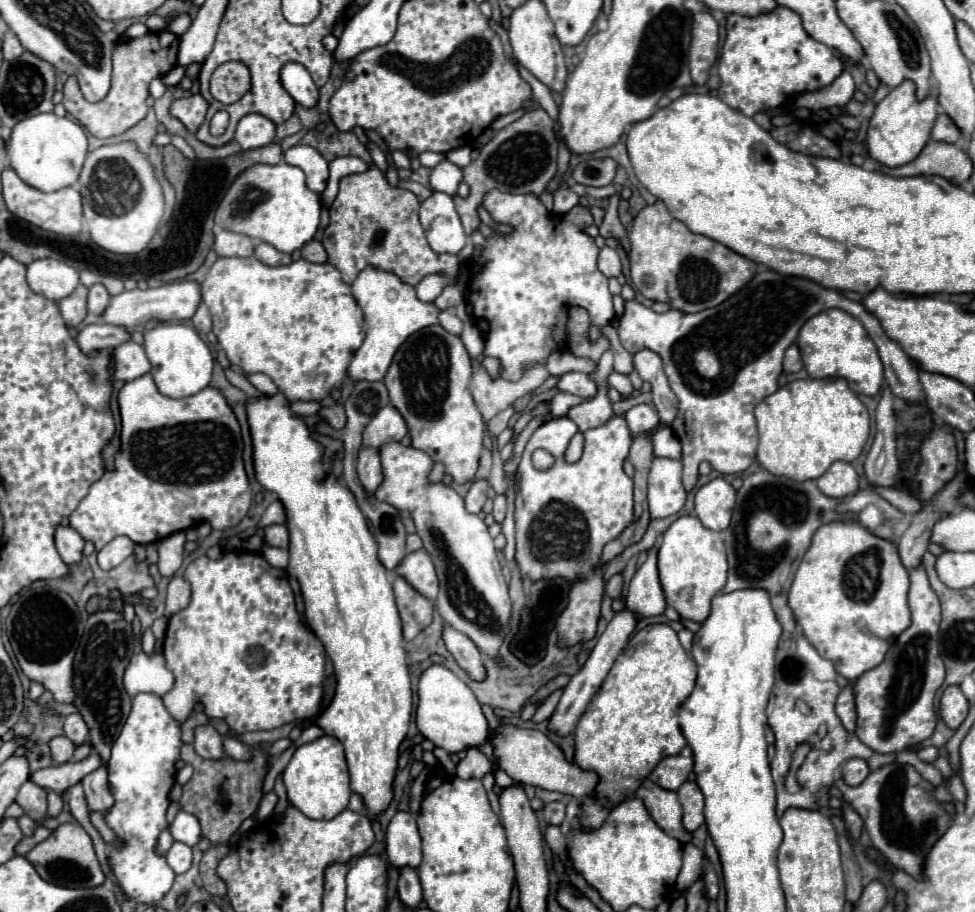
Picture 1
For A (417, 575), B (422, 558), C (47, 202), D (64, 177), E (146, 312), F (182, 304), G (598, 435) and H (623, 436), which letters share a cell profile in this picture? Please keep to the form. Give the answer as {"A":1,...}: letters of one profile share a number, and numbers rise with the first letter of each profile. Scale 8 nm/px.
{"A":1,"B":1,"C":2,"D":3,"E":4,"F":4,"G":5,"H":5}

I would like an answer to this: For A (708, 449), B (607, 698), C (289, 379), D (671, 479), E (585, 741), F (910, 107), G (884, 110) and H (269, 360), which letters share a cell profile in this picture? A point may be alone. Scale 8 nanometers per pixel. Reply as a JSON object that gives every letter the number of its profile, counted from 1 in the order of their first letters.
{"A":1,"B":2,"C":3,"D":4,"E":2,"F":5,"G":5,"H":3}

